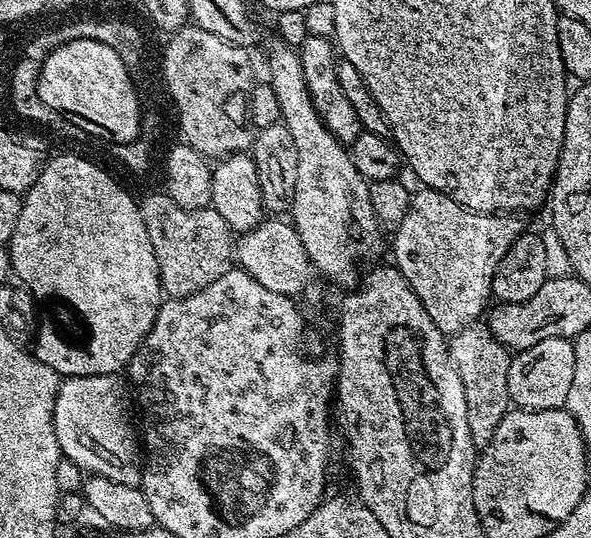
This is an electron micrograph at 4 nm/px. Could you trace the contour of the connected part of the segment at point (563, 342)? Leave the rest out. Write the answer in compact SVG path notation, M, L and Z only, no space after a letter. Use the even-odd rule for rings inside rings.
M549 337L538 345L512 354L509 365L509 397L520 411L558 411L566 408L569 389L573 385L575 344L561 337Z

